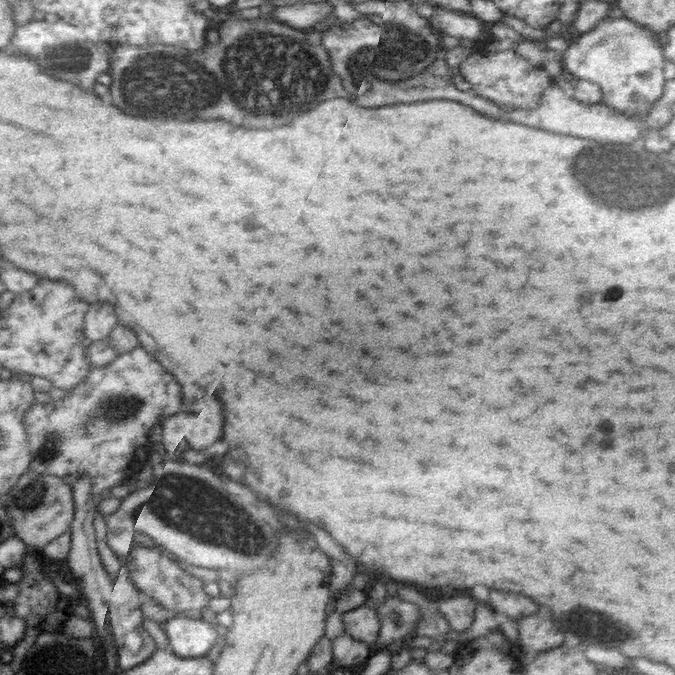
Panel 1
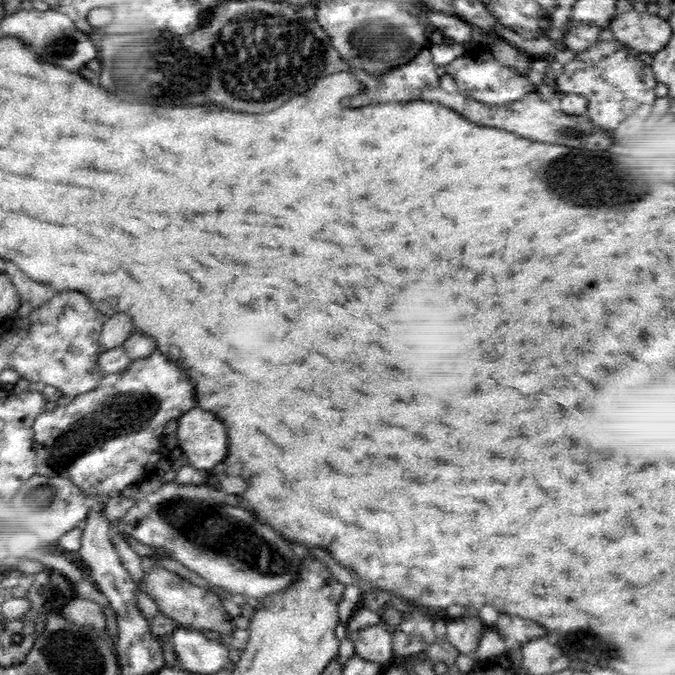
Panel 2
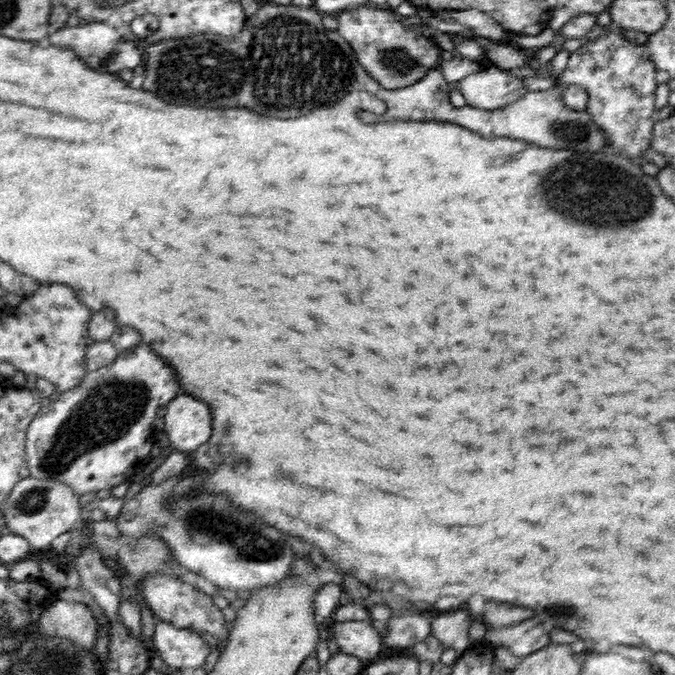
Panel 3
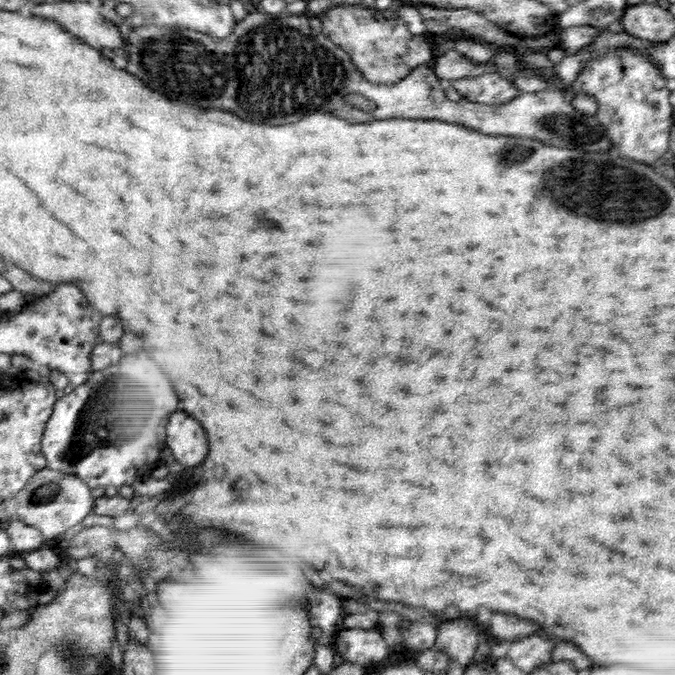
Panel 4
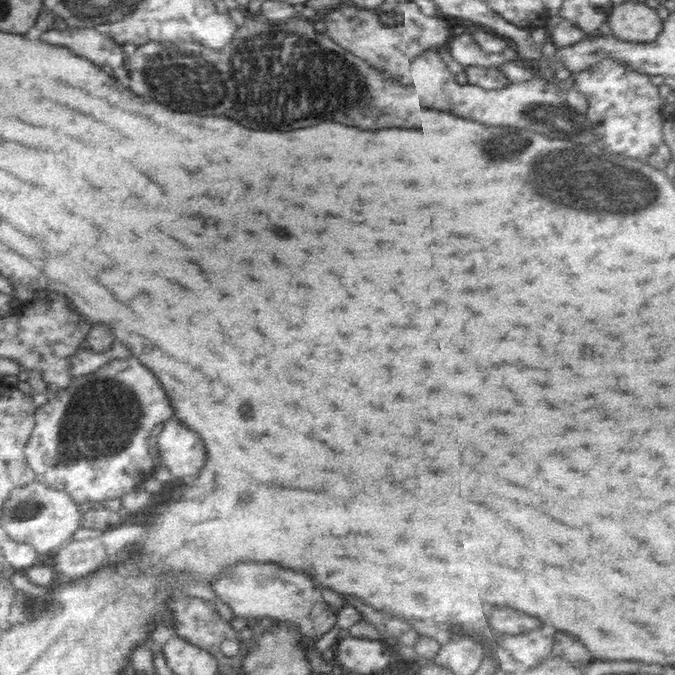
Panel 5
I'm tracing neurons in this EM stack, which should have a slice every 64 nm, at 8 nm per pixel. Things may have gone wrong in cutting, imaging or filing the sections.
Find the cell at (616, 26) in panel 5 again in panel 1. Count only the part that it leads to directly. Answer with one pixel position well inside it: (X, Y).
(657, 11)

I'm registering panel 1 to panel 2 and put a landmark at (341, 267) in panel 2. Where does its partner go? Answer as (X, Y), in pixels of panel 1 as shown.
(353, 255)

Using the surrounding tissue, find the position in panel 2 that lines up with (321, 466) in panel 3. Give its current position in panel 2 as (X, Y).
(329, 483)

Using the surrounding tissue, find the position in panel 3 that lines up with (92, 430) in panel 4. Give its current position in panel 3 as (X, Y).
(78, 438)

